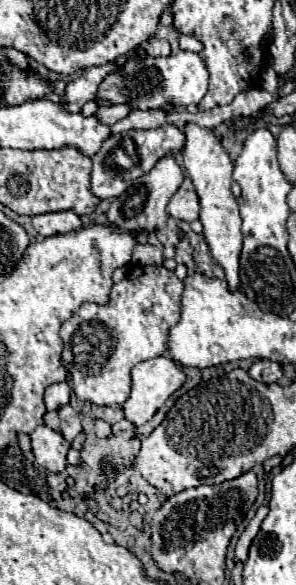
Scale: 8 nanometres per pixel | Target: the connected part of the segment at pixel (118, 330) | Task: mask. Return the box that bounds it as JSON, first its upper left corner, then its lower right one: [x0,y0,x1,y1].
[62,266,184,406]

